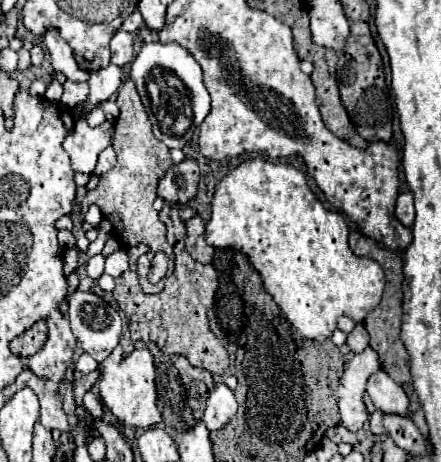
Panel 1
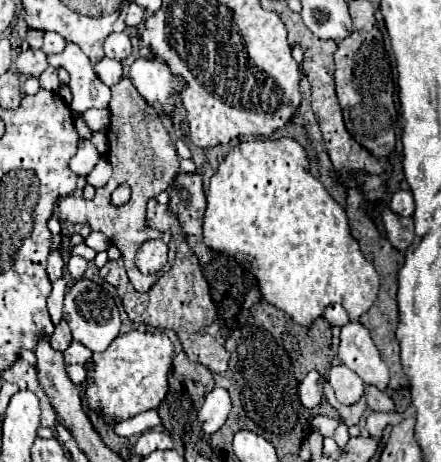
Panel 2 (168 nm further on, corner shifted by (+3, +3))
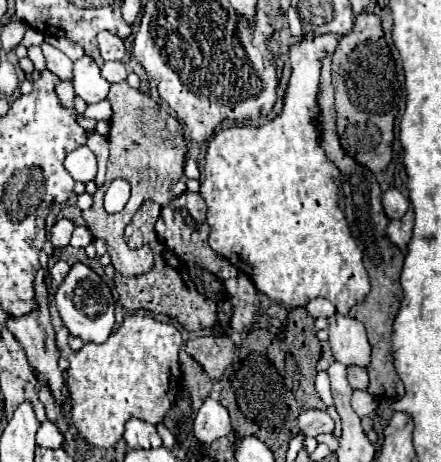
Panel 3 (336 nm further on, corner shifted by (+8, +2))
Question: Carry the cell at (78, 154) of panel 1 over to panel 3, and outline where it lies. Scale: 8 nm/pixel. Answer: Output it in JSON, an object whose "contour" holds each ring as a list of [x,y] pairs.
{"contour":[[[82,145],[80,149],[74,149],[68,157],[66,157],[66,171],[72,175],[74,181],[80,183],[88,183],[96,177],[96,157],[94,153]]]}

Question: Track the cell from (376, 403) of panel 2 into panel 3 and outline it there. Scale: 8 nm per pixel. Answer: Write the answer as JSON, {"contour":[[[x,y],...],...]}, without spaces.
{"contour":[[[348,365],[348,383],[354,389],[366,389],[368,387],[368,375],[366,369],[358,367],[358,365]]]}

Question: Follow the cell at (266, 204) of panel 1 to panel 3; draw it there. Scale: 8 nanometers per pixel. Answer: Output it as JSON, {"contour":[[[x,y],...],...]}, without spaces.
{"contour":[[[326,33],[302,37],[290,45],[292,73],[284,91],[280,115],[260,127],[238,125],[218,131],[206,149],[206,175],[200,185],[200,195],[208,207],[206,221],[212,229],[208,239],[210,247],[232,261],[232,265],[238,267],[240,263],[242,267],[238,269],[250,275],[260,293],[290,307],[304,307],[316,297],[326,297],[340,313],[348,313],[352,305],[364,301],[370,281],[362,263],[362,251],[352,239],[346,217],[338,207],[336,179],[340,177],[340,169],[326,157],[326,151],[320,145],[320,69],[322,59],[334,53],[336,43],[338,39]]]}

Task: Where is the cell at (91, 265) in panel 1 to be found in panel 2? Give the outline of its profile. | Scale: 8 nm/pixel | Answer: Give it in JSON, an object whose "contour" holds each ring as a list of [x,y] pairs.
{"contour":[[[71,256],[67,268],[69,268],[69,274],[73,278],[81,278],[85,274],[85,270],[87,270],[87,260],[85,258],[79,258],[79,256]]]}

